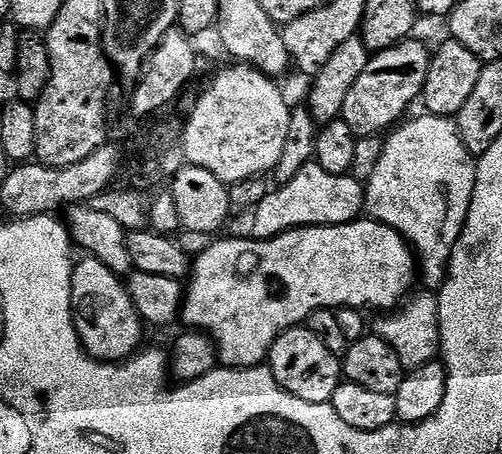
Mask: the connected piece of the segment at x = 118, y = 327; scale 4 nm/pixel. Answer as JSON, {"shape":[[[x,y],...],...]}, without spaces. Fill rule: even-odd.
{"shape":[[[91,254],[73,265],[71,294],[73,295],[73,325],[81,339],[81,346],[96,360],[120,362],[128,360],[142,347],[141,315],[131,302],[122,277],[116,276],[103,262]]]}

